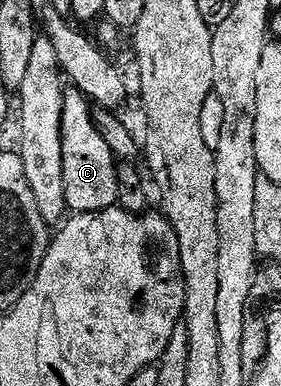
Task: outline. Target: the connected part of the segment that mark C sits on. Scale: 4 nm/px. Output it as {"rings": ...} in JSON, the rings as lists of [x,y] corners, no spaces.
{"rings":[[[70,86],[63,94],[62,110],[62,181],[66,195],[66,207],[71,213],[103,212],[106,208],[115,207],[117,196],[117,170],[119,165],[114,159],[108,142],[100,138],[91,101],[83,92]]]}

